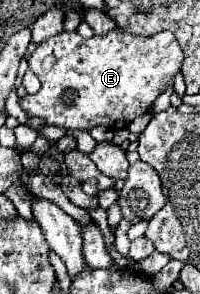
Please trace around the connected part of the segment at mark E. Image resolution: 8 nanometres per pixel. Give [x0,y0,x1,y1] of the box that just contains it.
[20,27,184,131]

